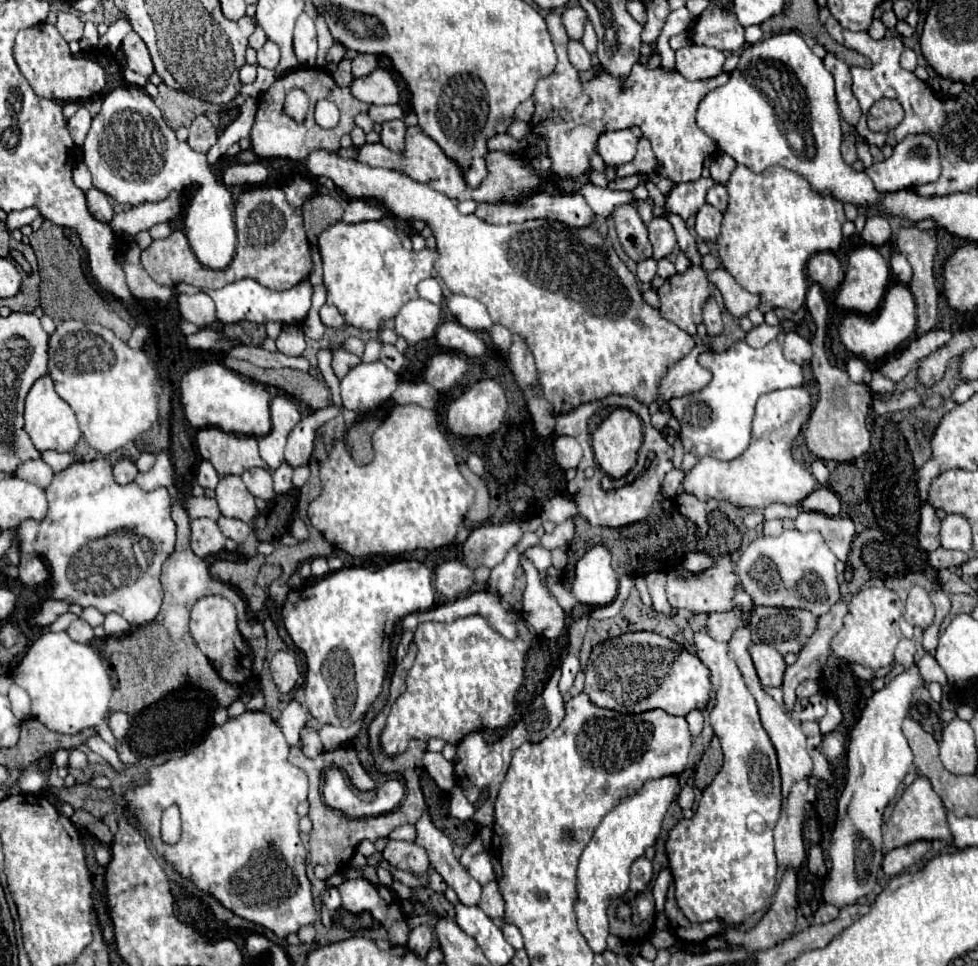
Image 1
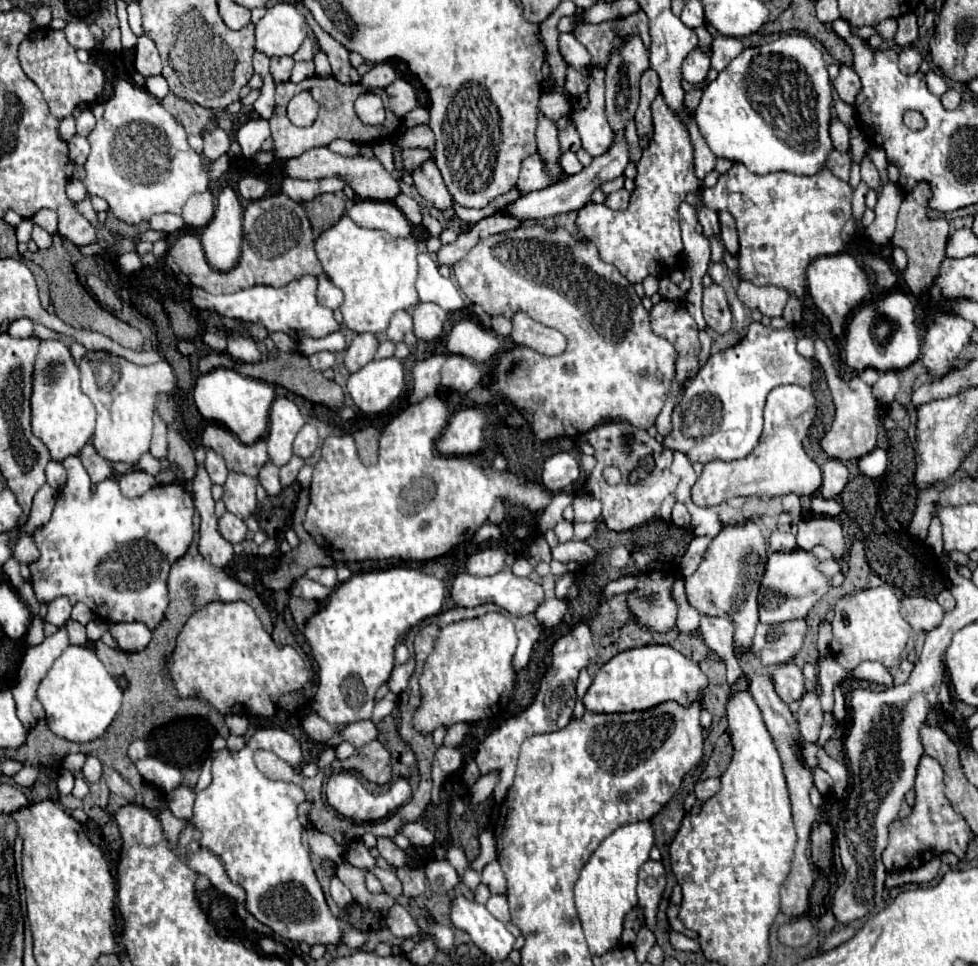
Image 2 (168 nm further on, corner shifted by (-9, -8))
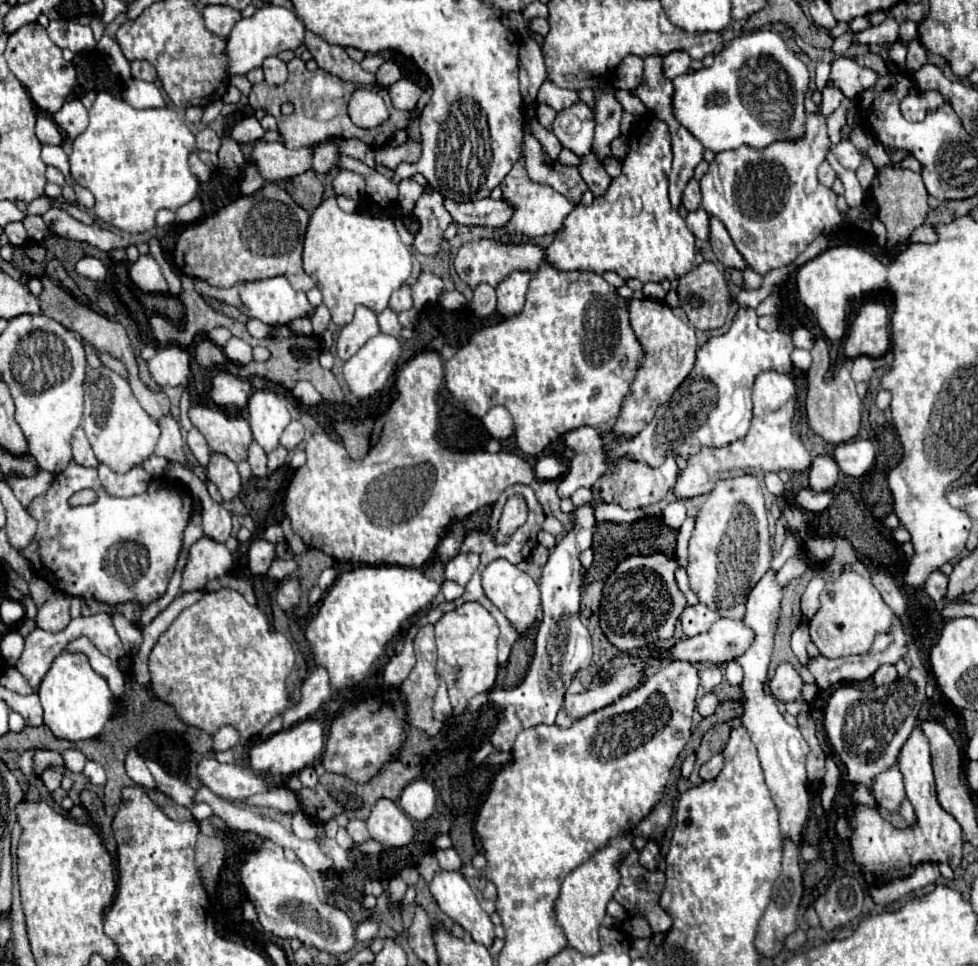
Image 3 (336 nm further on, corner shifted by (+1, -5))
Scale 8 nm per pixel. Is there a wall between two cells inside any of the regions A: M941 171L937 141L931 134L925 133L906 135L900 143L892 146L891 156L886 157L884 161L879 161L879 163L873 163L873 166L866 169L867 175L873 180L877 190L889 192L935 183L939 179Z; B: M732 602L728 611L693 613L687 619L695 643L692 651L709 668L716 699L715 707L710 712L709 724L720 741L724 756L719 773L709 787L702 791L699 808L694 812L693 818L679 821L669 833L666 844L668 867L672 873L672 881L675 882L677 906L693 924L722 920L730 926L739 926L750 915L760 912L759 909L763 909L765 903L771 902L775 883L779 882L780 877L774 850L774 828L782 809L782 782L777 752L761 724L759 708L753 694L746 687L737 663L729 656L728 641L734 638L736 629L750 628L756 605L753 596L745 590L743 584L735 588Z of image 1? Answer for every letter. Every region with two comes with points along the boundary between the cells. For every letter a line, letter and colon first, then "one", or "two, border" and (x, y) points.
A: one
B: two, border (710, 612), (706, 624), (707, 631), (717, 640), (727, 642)

